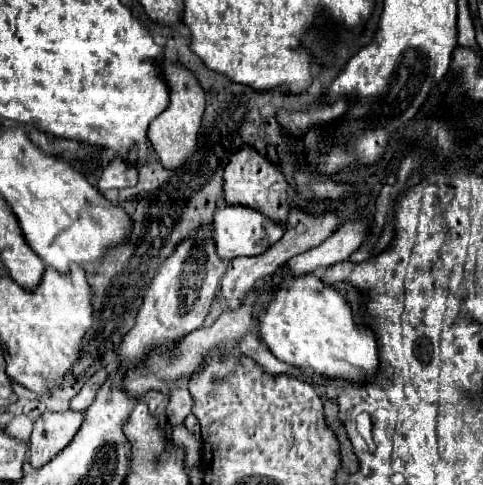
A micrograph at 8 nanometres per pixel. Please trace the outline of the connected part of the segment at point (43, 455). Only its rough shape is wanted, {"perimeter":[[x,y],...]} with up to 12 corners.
{"perimeter":[[45,412],[33,426],[29,462],[41,468],[67,448],[83,412]]}

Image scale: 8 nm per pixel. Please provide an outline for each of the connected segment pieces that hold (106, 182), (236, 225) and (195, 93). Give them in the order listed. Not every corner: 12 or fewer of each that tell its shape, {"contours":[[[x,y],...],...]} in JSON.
{"contours":[[[115,158],[101,174],[99,190],[137,184],[137,166]],[[245,206],[215,212],[221,260],[259,256],[283,236],[281,224]],[[163,62],[171,102],[149,126],[167,168],[197,152],[205,94],[183,66]]]}

